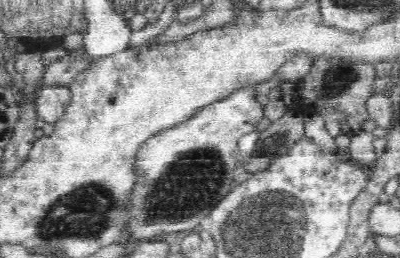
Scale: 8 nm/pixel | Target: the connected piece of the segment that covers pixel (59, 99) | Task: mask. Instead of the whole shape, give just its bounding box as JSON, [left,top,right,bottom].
[34,86,70,124]

